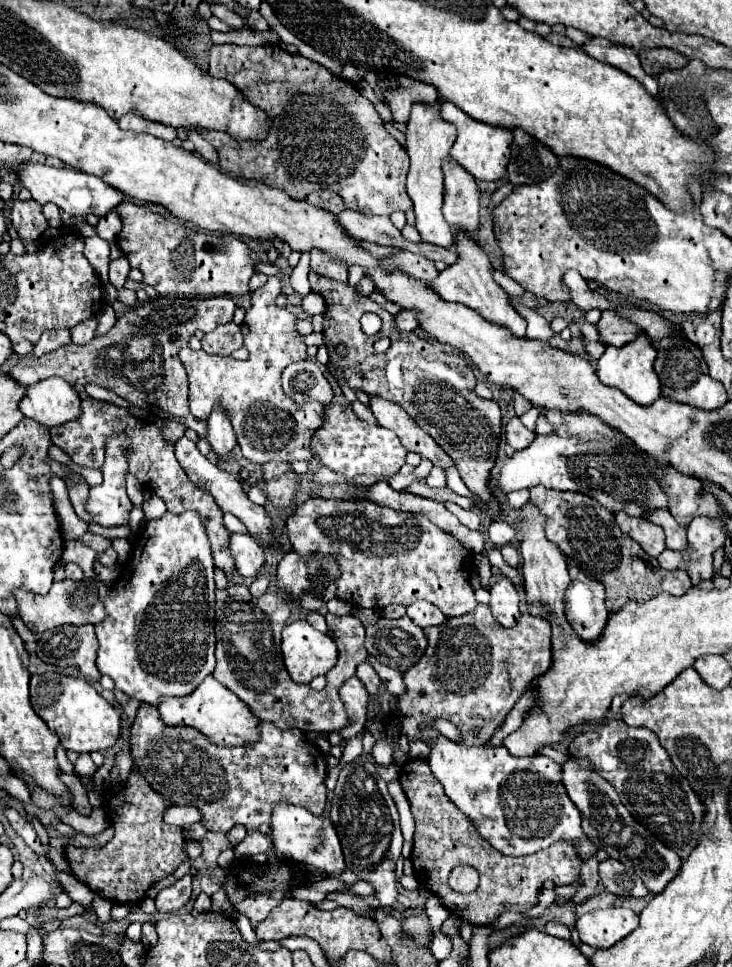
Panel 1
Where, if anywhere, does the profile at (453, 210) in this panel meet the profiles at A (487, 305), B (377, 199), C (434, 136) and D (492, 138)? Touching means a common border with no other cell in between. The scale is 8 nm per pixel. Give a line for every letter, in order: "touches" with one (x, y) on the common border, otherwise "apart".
A: touches (466, 232)
B: apart
C: touches (443, 197)
D: touches (462, 167)

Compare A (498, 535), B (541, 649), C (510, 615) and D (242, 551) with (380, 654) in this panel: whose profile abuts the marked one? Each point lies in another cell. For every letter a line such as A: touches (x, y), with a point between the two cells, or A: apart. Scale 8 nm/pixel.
A: apart
B: touches (421, 656)
C: apart
D: apart

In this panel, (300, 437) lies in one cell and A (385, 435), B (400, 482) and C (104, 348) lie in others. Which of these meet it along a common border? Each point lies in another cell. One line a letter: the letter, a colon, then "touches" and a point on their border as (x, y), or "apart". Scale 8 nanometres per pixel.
A: touches (315, 432)
B: apart
C: touches (188, 385)

